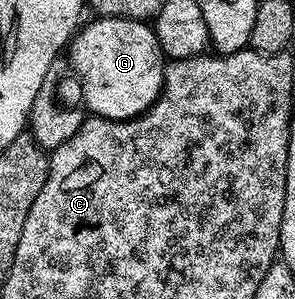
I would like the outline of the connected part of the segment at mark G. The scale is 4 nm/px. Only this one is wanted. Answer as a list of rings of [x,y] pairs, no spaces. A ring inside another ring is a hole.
[[[99,16],[92,24],[86,24],[76,31],[69,45],[71,64],[75,67],[76,74],[83,79],[82,103],[86,111],[107,120],[134,120],[143,115],[163,89],[165,57],[159,48],[154,27],[141,20],[126,20],[116,16]]]

